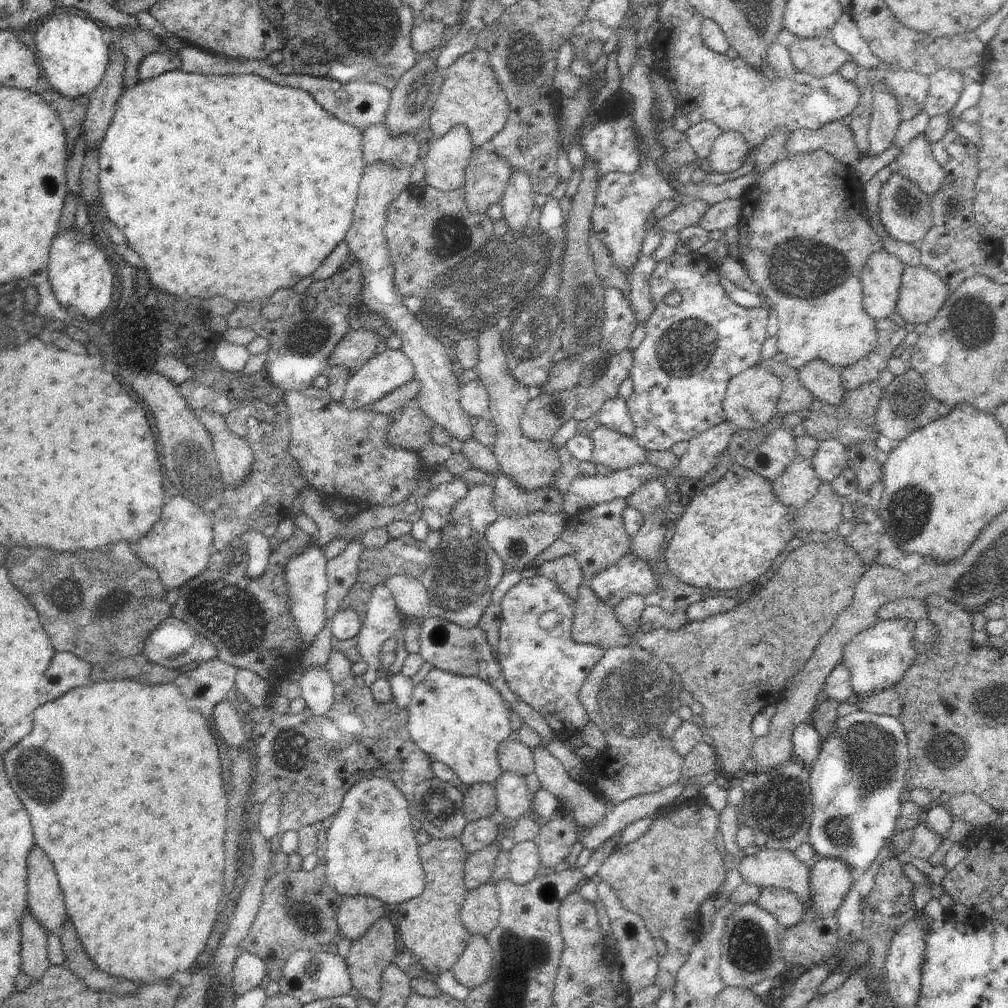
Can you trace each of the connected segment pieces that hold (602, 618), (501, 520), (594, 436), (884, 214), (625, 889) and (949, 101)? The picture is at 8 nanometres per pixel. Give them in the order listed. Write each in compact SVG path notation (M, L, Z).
M844 538L808 543L789 554L774 578L762 590L754 593L747 601L740 602L732 610L701 621L692 621L675 631L668 630L665 626L657 630L647 626L634 637L626 637L626 629L620 624L614 609L604 604L592 587L582 584L576 596L571 635L577 643L598 645L606 650L638 643L675 670L674 674L686 674L686 680L690 678L692 682L698 680L700 684L694 700L704 707L701 717L704 720L705 738L719 756L720 773L737 776L741 774L744 762L754 752L757 739L752 733L754 716L768 704L777 704L782 700L787 687L791 686L793 679L810 660L821 638L832 628L839 614L849 607L854 596L854 587L868 569L869 566L863 563Z
M564 510L558 514L538 511L520 518L500 515L487 528L485 537L488 544L502 557L507 569L522 571L562 534L569 517Z
M598 424L590 436L593 442L594 464L602 464L610 470L621 471L647 462L649 450L642 448L635 437Z
M892 174L884 183L879 196L879 219L890 236L905 243L923 239L932 226L931 198L918 185Z
M703 794L685 800L685 803L677 804L677 807L668 806L667 812L660 813L640 838L625 847L616 848L597 871L602 881L615 890L622 906L644 919L653 938L668 942L668 954L660 959L660 970L655 978L655 984L663 991L675 992L678 971L689 959L693 946L704 935L698 922L701 906L709 894L716 891L725 880L727 868L716 848L719 814L706 803Z
M943 68L929 75L930 88L925 100L928 116L946 115L964 90L968 80L960 71Z

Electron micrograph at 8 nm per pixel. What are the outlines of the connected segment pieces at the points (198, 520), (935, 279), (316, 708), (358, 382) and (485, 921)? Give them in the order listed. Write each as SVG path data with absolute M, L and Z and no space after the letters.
M182 495L166 499L161 517L149 533L133 548L133 553L148 566L158 571L166 592L180 588L189 580L201 576L208 569L208 561L213 551L214 516L206 514Z
M922 264L906 266L901 276L895 312L901 316L902 324L910 328L922 322L928 324L940 312L951 293L942 277L929 268Z
M311 668L299 680L301 697L313 716L326 714L334 704L335 683L326 668Z
M386 349L373 357L364 366L353 371L345 386L344 394L339 400L351 411L368 409L375 402L383 399L387 394L410 382L415 377L413 362L400 349Z
M490 882L467 891L460 909L462 924L472 935L487 937L499 923L497 886Z

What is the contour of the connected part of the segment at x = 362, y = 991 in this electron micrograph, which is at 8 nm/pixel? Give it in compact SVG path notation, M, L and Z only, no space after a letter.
M389 914L380 917L364 936L353 941L345 958L349 970L354 994L364 997L376 1004L381 996L381 980L383 972L393 963L394 957L400 949L398 932L393 918Z

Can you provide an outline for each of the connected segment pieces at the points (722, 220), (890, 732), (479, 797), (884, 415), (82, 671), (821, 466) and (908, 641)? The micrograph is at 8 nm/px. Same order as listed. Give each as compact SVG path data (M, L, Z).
M725 199L708 206L698 225L708 232L712 232L712 230L724 230L726 232L729 228L738 226L742 209L741 199Z
M864 709L854 711L847 715L838 717L835 720L835 729L825 736L823 743L821 744L821 751L819 757L815 760L813 766L810 768L811 775L809 778L811 801L813 811L811 814L811 825L809 828L809 834L807 841L813 846L813 849L817 852L818 858L822 859L842 859L845 860L850 866L853 876L852 884L854 884L860 876L862 876L869 867L869 864L875 859L875 856L880 852L880 849L884 846L884 843L896 833L895 824L899 815L899 810L902 804L900 796L907 788L907 780L905 778L906 771L909 767L909 746L907 745L907 738L903 729L903 724L900 719L896 717L890 717L884 714L874 714L872 712L866 712Z
M478 783L470 787L463 797L463 809L468 823L490 819L490 816L498 810L495 785Z
M910 368L905 374L895 377L885 389L885 396L875 416L876 430L890 440L904 440L909 434L940 418L938 407L938 400L925 389L920 373Z
M57 652L38 686L40 704L49 703L69 690L90 683L93 665L71 652Z
M838 439L822 441L812 464L821 482L831 483L844 468L849 466L849 448Z
M908 619L879 620L873 627L858 633L847 645L842 661L851 668L851 683L860 697L892 688L920 656L914 648L916 622Z

